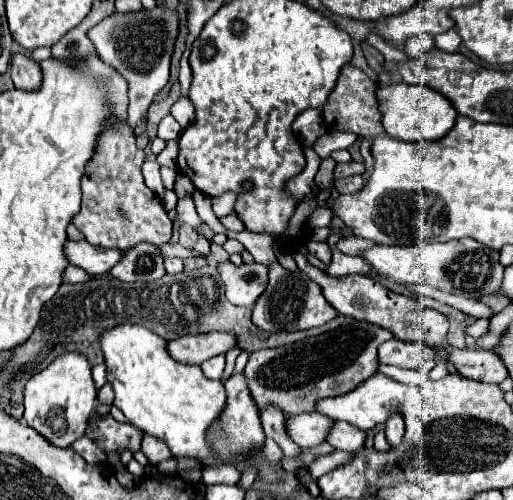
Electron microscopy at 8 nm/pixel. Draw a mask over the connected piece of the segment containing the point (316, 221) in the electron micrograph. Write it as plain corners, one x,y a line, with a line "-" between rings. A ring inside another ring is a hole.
317,207
308,217
308,224
311,227
330,226
330,209
324,209
324,207

